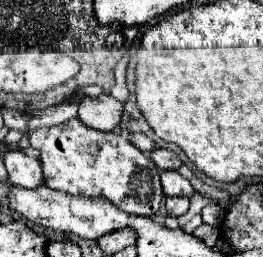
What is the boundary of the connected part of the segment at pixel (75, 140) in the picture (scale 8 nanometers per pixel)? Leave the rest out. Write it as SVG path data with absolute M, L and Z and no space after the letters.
M79 118L29 134L33 148L41 152L41 168L49 188L75 196L103 196L119 210L153 216L163 200L163 188L155 162L117 132L91 130Z

